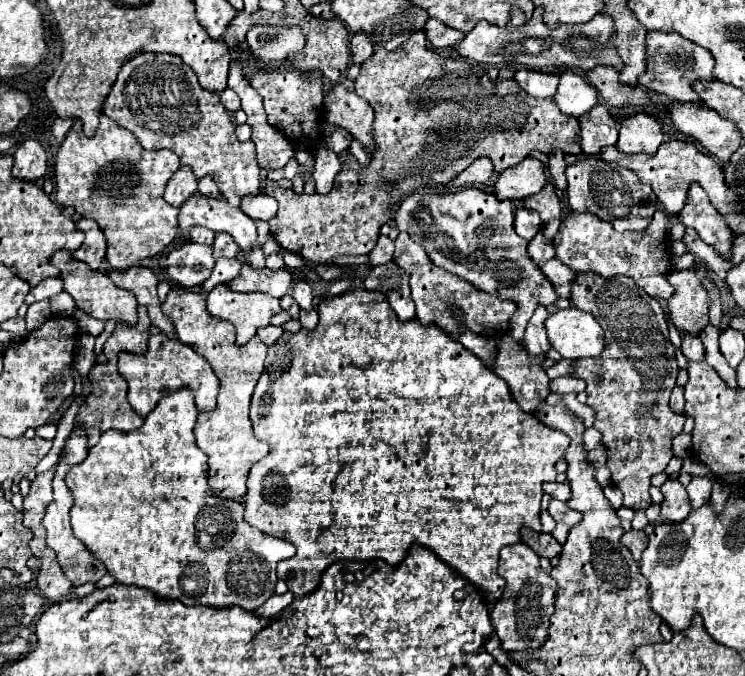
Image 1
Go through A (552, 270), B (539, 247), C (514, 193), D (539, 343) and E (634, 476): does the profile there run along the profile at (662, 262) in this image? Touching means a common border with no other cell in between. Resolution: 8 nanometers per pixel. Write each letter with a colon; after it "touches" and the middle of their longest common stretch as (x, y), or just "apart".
A: touches (565, 265)
B: touches (553, 247)
C: apart
D: apart
E: touches (627, 277)

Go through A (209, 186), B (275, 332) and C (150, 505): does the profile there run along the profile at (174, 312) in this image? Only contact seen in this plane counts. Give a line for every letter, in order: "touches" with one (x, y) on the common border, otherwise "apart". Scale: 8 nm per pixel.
A: apart
B: touches (261, 340)
C: touches (207, 466)

